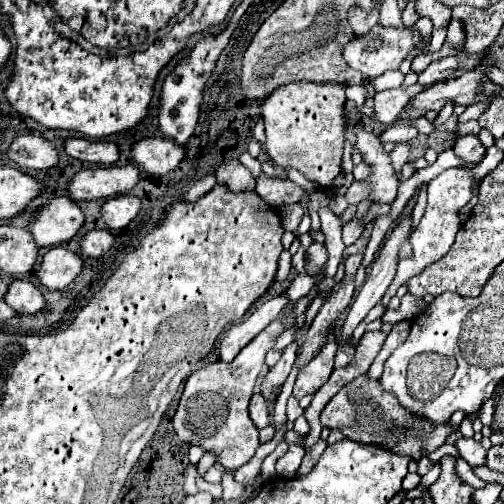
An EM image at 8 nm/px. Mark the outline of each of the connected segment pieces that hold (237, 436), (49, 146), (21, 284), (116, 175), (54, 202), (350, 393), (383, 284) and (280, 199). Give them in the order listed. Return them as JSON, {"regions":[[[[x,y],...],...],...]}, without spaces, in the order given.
{"regions":[[[[286,308],[284,320],[274,318],[274,322],[264,328],[232,362],[214,362],[200,370],[196,370],[184,388],[180,398],[180,406],[174,416],[174,430],[180,440],[190,444],[200,444],[204,450],[214,452],[218,462],[226,470],[238,470],[246,464],[260,446],[258,428],[252,424],[248,416],[248,402],[254,394],[256,378],[264,366],[266,354],[274,348],[274,340],[284,330],[292,328],[296,322],[292,308]]],[[[24,134],[18,136],[8,150],[8,158],[14,160],[20,168],[28,170],[50,170],[58,166],[58,150],[52,142],[42,136]]],[[[12,280],[4,300],[18,314],[36,314],[46,306],[42,292],[28,280]]],[[[136,164],[80,170],[68,186],[72,200],[98,200],[130,192],[140,180]]],[[[66,196],[52,198],[28,226],[38,246],[70,242],[84,226],[84,212]]],[[[368,374],[358,376],[354,382],[344,386],[322,410],[322,426],[330,430],[340,430],[346,438],[358,440],[362,444],[380,444],[380,448],[388,448],[390,452],[408,456],[410,460],[420,460],[426,454],[438,450],[446,438],[452,434],[450,420],[444,424],[424,422],[414,412],[404,410],[392,392],[380,388],[380,380],[370,380]]],[[[408,212],[400,218],[400,222],[388,234],[388,238],[386,238],[384,246],[380,248],[376,260],[370,264],[366,282],[360,288],[360,292],[356,294],[352,308],[348,310],[346,322],[340,328],[340,332],[344,336],[352,336],[352,332],[364,320],[364,316],[382,300],[384,292],[388,290],[388,286],[396,274],[400,246],[410,238],[410,234],[412,234],[412,214]]],[[[264,174],[256,180],[256,192],[272,208],[284,208],[288,204],[296,204],[300,202],[304,194],[304,190],[298,188],[294,182],[280,180],[280,178],[268,178]]]]}

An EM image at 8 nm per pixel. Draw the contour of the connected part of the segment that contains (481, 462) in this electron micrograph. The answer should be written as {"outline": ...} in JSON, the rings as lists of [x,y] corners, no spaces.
{"outline":[[[460,438],[456,442],[456,448],[460,452],[460,456],[472,466],[472,468],[478,468],[478,466],[486,466],[486,450],[482,448],[480,442],[476,442],[474,438]]]}

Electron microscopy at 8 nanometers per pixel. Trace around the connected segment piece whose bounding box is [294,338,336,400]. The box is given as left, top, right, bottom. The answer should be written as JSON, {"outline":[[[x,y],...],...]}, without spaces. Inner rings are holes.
{"outline":[[[328,338],[326,346],[308,362],[306,368],[300,370],[296,384],[294,384],[296,400],[320,390],[320,386],[328,380],[328,376],[334,370],[334,354],[336,354],[336,342],[334,342],[334,338]]]}

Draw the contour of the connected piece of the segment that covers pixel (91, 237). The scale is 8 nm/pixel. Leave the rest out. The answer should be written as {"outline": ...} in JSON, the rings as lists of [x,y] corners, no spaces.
{"outline":[[[106,228],[88,232],[88,236],[80,244],[80,248],[84,250],[84,256],[92,256],[92,258],[106,254],[112,246],[114,246],[114,234]]]}

